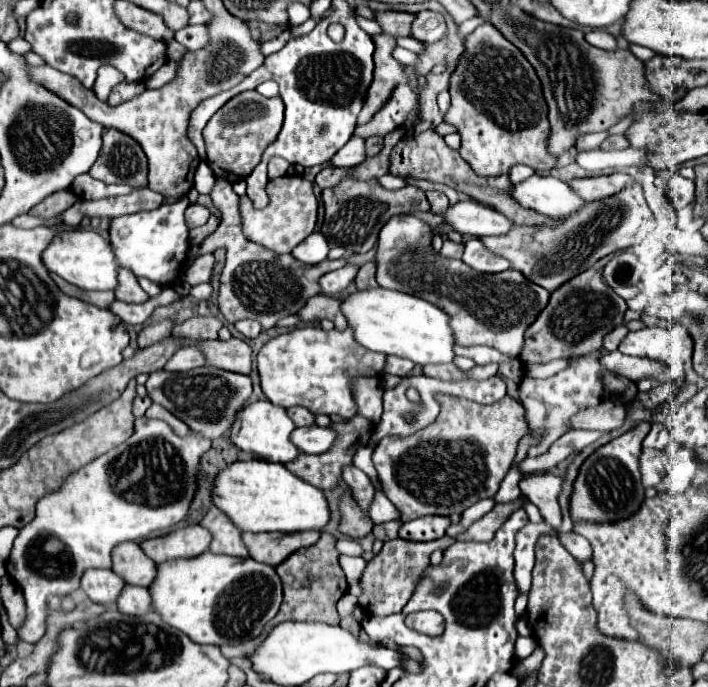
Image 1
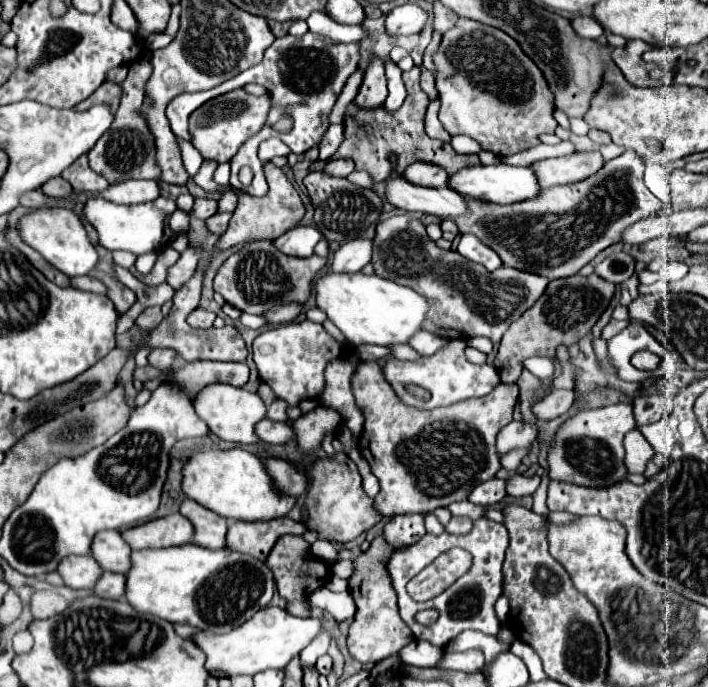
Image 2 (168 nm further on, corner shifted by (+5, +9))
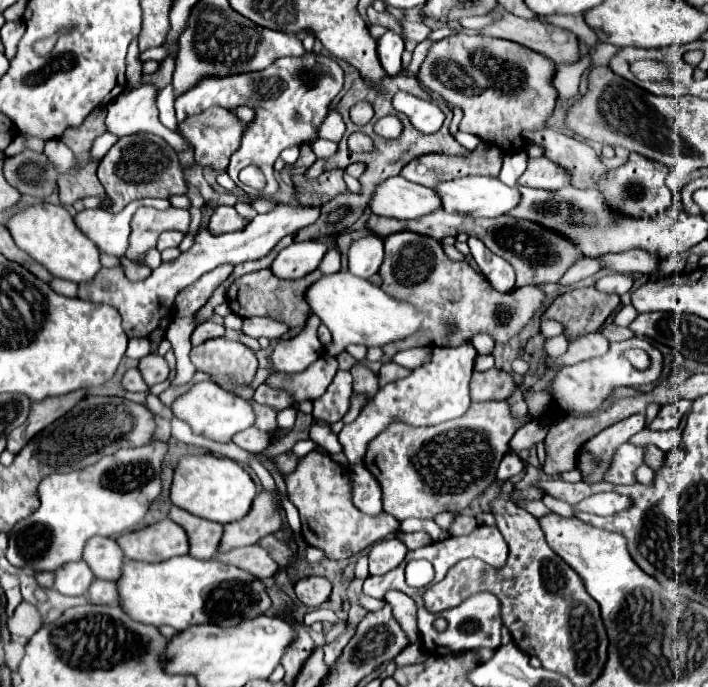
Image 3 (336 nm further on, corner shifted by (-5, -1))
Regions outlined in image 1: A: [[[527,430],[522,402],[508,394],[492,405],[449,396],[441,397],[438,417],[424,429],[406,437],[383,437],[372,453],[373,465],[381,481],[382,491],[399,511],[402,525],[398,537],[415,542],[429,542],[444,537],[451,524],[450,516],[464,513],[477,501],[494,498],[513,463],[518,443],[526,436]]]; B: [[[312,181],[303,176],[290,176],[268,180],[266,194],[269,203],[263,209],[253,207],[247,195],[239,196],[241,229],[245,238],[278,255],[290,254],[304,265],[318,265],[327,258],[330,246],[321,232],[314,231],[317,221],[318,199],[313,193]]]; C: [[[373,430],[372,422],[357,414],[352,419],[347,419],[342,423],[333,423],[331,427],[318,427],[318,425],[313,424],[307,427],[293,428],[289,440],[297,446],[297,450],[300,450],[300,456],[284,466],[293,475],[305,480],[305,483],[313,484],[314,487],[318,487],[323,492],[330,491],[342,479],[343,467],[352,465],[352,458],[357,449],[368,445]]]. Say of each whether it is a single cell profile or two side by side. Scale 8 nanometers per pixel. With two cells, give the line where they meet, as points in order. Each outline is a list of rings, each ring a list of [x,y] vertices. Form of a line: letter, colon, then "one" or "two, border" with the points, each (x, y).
A: two, border (449, 516), (424, 515), (402, 523)
B: two, border (314, 232), (307, 235), (290, 253)
C: two, border (330, 427), (335, 434), (330, 447), (318, 454), (300, 454)

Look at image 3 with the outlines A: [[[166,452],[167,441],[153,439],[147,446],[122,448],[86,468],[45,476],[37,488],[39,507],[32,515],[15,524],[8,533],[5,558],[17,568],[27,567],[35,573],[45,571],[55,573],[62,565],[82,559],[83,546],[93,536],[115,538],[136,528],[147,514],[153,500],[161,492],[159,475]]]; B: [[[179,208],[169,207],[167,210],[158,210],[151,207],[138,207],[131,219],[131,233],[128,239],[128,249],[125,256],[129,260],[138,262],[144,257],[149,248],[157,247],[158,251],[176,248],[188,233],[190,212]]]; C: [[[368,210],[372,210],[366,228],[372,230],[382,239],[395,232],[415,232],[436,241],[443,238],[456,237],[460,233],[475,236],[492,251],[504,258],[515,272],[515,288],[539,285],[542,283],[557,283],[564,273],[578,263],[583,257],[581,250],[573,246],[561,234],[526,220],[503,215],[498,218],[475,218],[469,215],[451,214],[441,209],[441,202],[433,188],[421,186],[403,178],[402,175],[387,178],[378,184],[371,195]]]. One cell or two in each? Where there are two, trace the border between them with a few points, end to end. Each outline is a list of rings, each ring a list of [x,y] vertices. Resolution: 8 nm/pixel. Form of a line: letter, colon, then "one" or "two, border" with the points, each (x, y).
A: one
B: two, border (184, 233), (172, 228), (166, 229), (158, 236), (157, 246)
C: two, border (440, 209), (434, 209), (424, 215), (410, 219), (373, 215)

